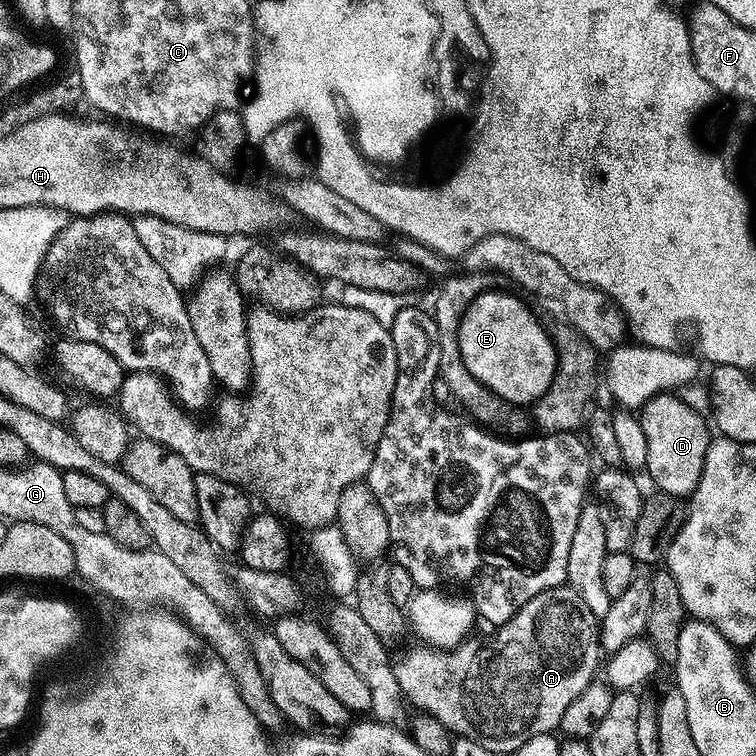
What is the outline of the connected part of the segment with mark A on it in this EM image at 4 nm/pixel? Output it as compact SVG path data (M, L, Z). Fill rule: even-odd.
M561 586L530 598L495 632L492 645L481 652L476 638L469 638L451 650L419 646L394 665L401 692L417 713L438 718L453 737L478 742L493 754L510 754L530 738L555 733L570 704L597 679L596 667L602 664L600 625L579 593Z

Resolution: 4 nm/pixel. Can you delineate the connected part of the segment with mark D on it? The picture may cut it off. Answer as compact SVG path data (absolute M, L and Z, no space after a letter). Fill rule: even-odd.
M671 391L660 392L643 404L638 415L642 434L646 434L646 475L657 484L655 487L667 496L688 498L702 478L702 466L706 466L710 424L686 401L679 400L678 396Z

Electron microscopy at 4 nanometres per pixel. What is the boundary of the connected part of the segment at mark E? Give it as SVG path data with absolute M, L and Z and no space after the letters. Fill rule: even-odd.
M493 290L483 292L478 298L470 302L462 322L458 326L458 346L462 354L462 362L466 370L478 382L482 382L494 394L502 399L509 400L517 406L532 406L537 400L546 394L550 382L556 373L556 347L552 345L552 339L548 337L548 329L543 323L536 321L536 316L516 296L508 292Z

